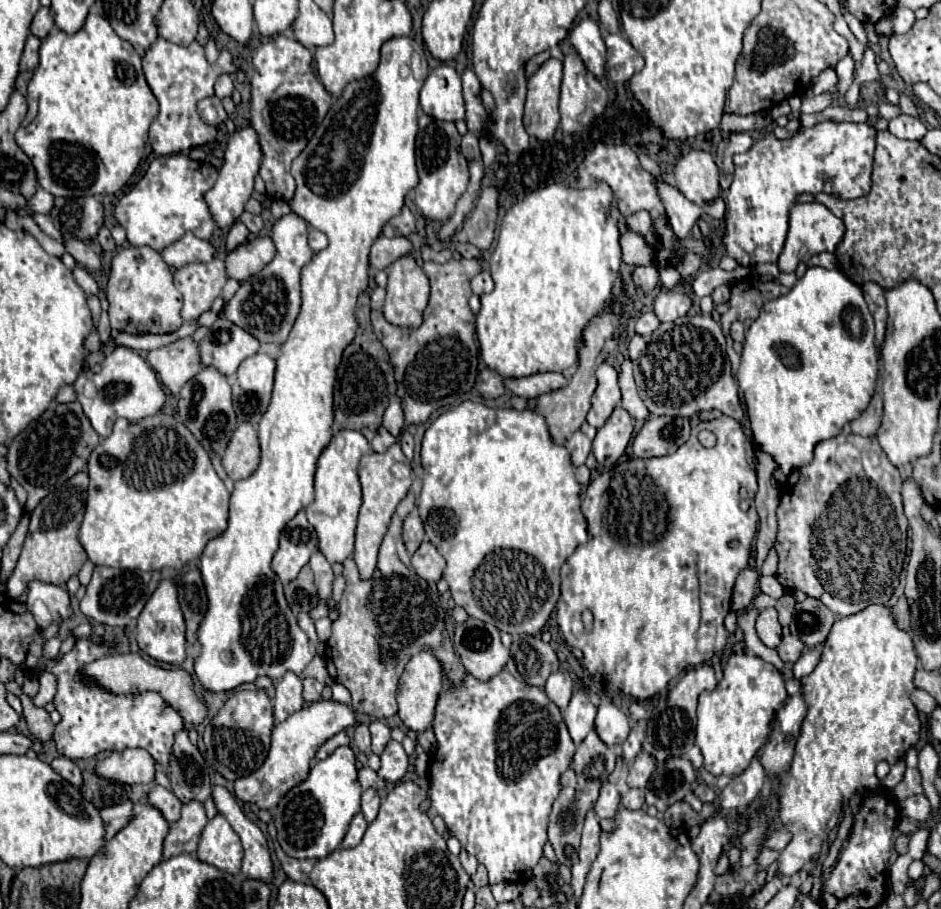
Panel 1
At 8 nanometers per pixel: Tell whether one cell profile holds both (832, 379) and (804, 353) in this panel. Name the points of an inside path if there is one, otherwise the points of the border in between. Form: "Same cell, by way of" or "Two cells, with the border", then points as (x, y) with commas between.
Same cell, by way of (820, 363)

